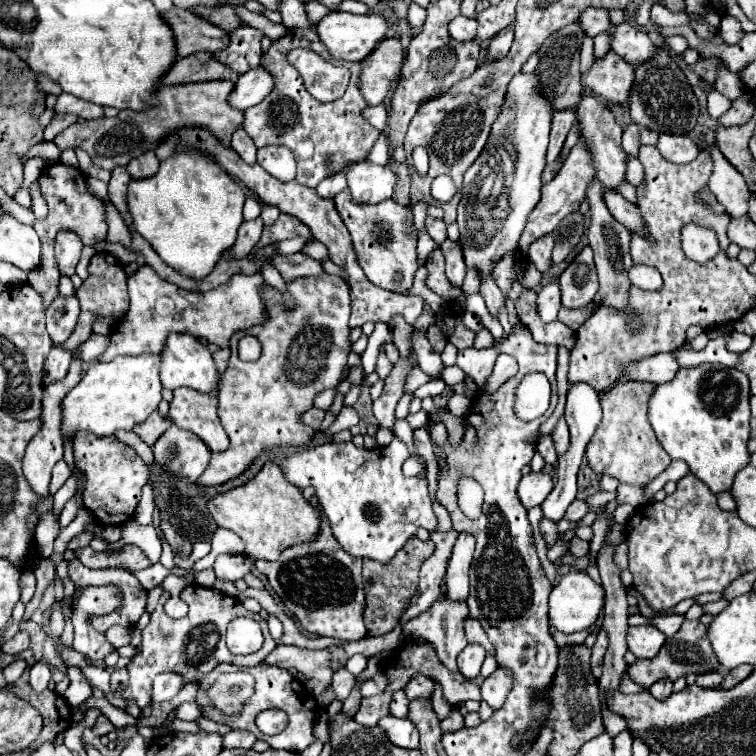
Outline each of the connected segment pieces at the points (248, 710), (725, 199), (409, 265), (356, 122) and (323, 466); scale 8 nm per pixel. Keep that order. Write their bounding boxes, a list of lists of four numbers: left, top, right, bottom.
[[196,664,318,752],[698,140,750,218],[334,190,418,292],[244,28,380,188],[280,438,436,562]]

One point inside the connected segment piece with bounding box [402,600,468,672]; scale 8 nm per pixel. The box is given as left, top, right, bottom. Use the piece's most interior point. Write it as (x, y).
(442, 625)

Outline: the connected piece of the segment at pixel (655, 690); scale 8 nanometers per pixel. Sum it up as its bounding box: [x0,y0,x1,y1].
[648,680,672,700]

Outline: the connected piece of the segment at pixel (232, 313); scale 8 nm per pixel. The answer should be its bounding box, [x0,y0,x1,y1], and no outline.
[98,264,264,362]

